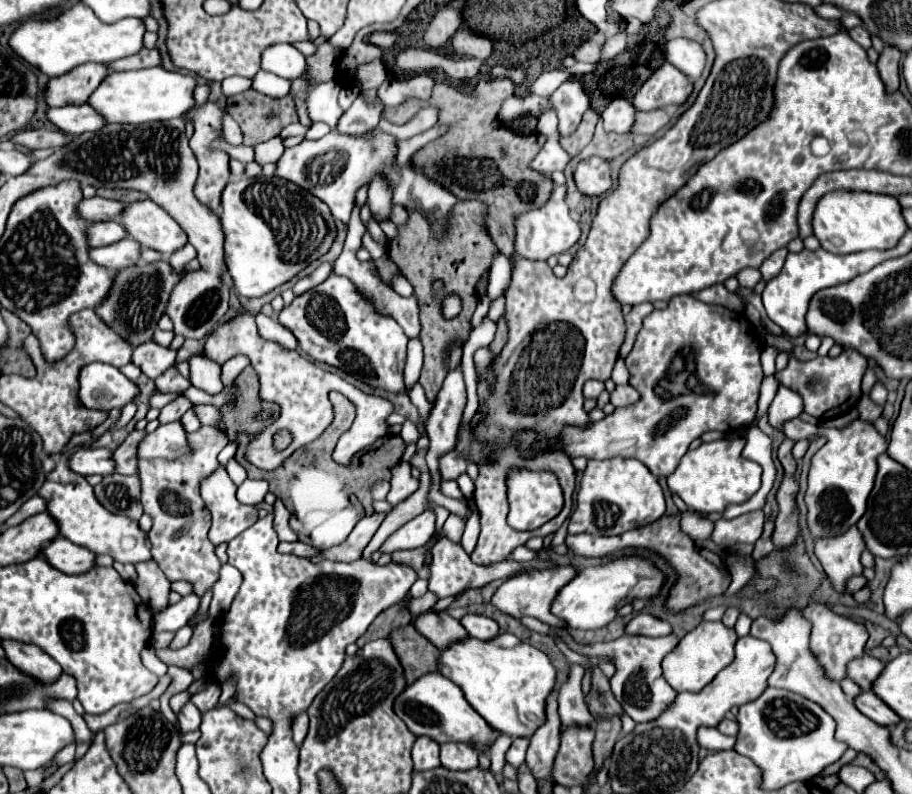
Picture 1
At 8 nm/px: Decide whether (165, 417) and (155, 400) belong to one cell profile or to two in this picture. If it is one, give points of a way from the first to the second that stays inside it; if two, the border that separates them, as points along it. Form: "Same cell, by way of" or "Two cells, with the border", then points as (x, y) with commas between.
Two cells, with the border (161, 409), (163, 409), (165, 405), (171, 403), (171, 401), (175, 401), (175, 399), (177, 399), (179, 395), (184, 395)

